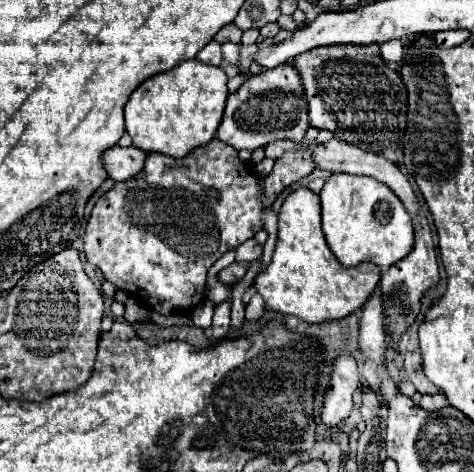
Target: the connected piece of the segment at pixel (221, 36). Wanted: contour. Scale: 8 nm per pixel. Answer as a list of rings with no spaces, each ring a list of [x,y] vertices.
[[[226,24],[222,30],[218,30],[218,34],[214,36],[216,42],[224,44],[224,42],[234,42],[234,44],[240,44],[240,38],[242,38],[242,30],[234,24]]]

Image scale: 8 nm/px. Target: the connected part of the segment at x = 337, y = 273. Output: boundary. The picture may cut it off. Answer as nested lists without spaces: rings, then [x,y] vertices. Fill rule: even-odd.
[[[300,188],[292,192],[278,214],[278,242],[272,256],[270,266],[256,276],[254,288],[256,292],[266,300],[268,310],[280,312],[280,314],[292,314],[300,320],[306,320],[310,324],[322,324],[328,320],[342,320],[354,312],[358,312],[370,298],[372,290],[380,282],[380,268],[374,264],[360,264],[356,268],[342,266],[332,250],[326,244],[322,224],[320,224],[320,196],[310,192],[308,188]]]

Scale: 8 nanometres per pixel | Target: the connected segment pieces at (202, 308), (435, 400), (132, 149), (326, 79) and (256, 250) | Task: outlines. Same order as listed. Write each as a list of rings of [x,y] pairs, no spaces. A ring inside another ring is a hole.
[[[209,299],[196,306],[191,312],[193,323],[202,329],[210,327],[215,307]]]
[[[426,394],[426,396],[422,396],[418,406],[424,408],[424,410],[440,410],[440,408],[448,406],[448,400],[444,398],[444,394],[434,394],[434,396]]]
[[[114,146],[104,152],[102,160],[104,160],[104,166],[106,166],[110,178],[114,182],[124,182],[124,180],[136,176],[138,172],[142,172],[146,156],[148,154],[136,146],[128,146],[128,148]]]
[[[380,44],[320,46],[292,60],[304,78],[310,102],[310,124],[334,132],[336,138],[362,150],[382,154],[398,164],[404,150],[408,90],[398,70],[384,66]]]
[[[250,238],[248,242],[244,242],[242,246],[236,248],[236,260],[244,260],[244,262],[254,262],[254,260],[260,260],[262,258],[262,246]]]

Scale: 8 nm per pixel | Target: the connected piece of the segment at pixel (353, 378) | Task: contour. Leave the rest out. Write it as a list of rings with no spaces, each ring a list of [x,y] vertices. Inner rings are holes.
[[[342,354],[334,360],[334,368],[332,368],[332,380],[330,380],[330,388],[324,394],[324,408],[322,408],[322,424],[332,428],[342,424],[352,408],[352,396],[358,390],[360,384],[360,374],[358,374],[358,366],[356,360],[348,354]]]

